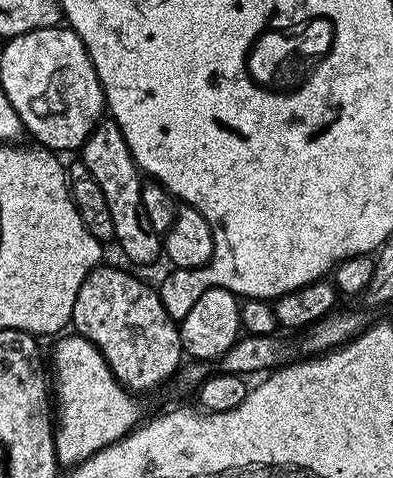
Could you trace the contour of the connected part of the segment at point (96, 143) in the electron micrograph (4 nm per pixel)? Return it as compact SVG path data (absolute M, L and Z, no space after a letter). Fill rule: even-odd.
M110 117L101 118L83 147L79 148L78 155L86 169L90 169L90 177L98 181L98 189L102 189L106 196L106 206L110 208L110 218L114 221L115 246L120 246L121 253L132 263L159 260L162 255L162 235L159 230L156 232L148 216L148 207L144 204L145 180L126 145L122 129Z

